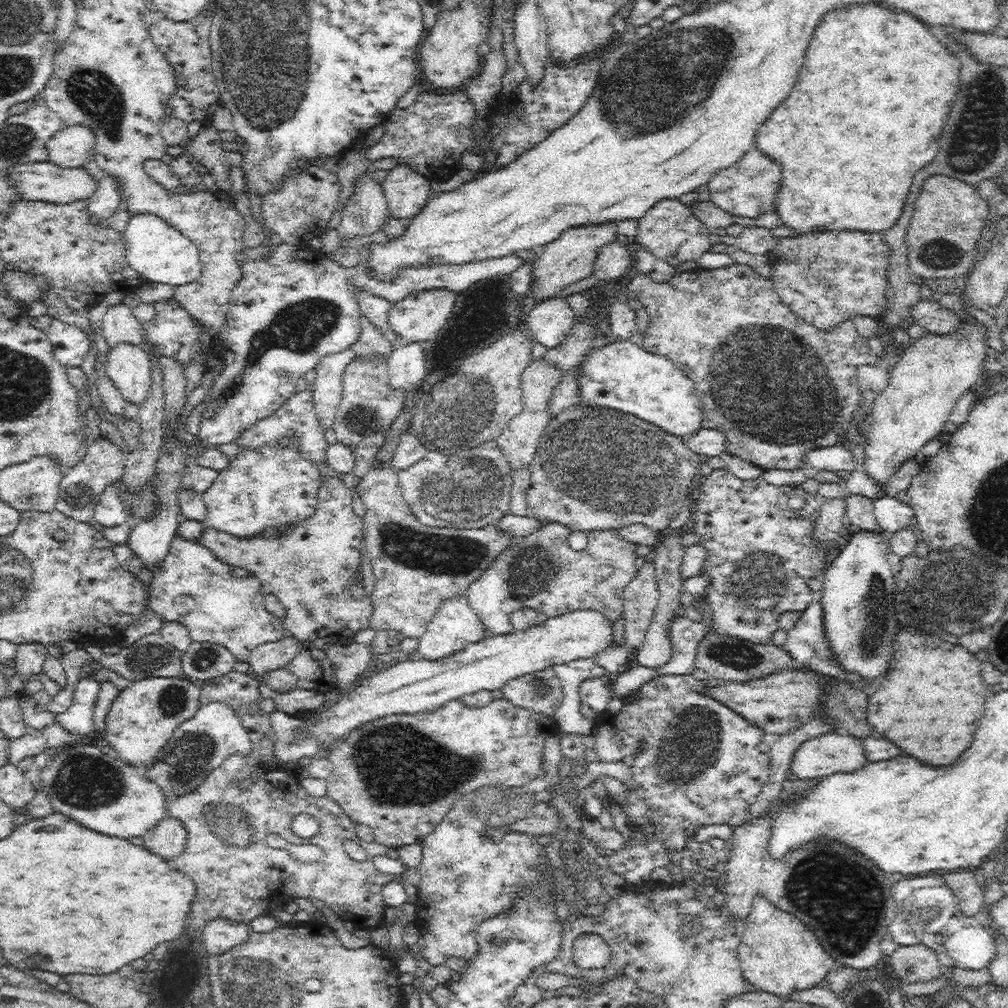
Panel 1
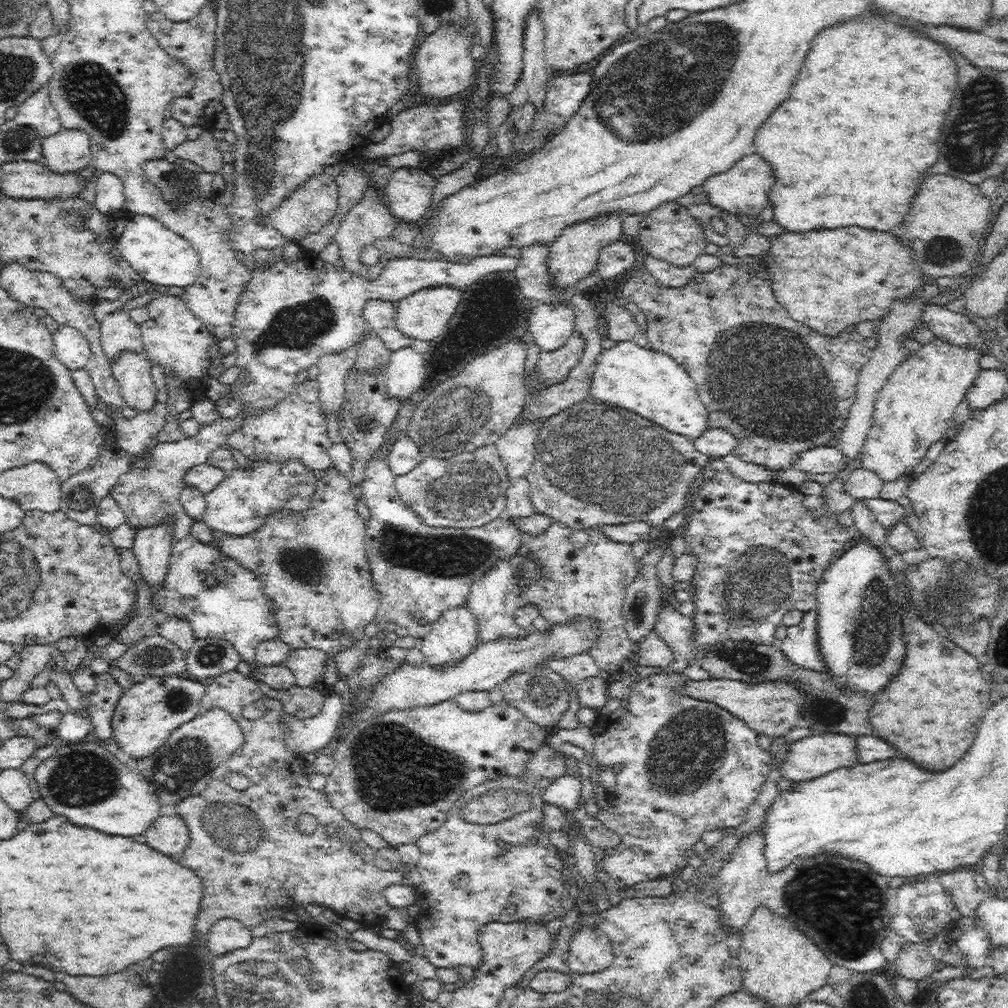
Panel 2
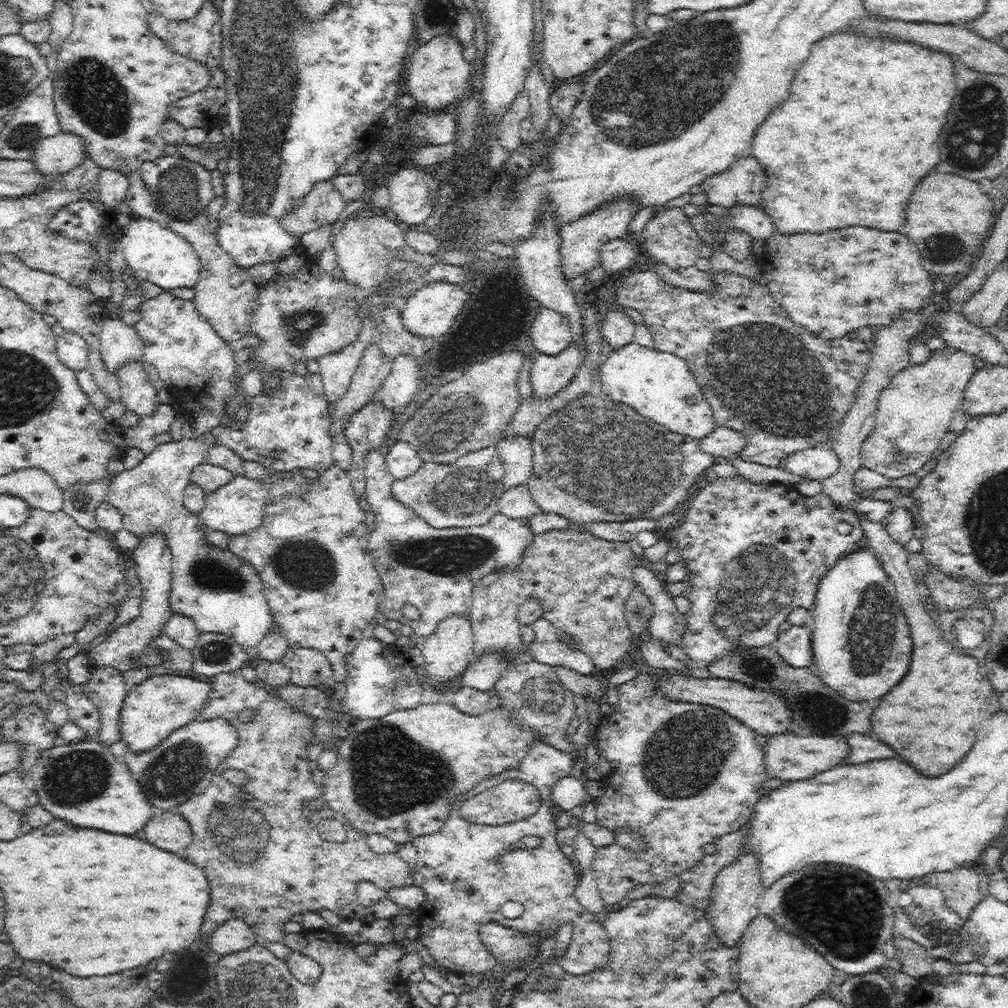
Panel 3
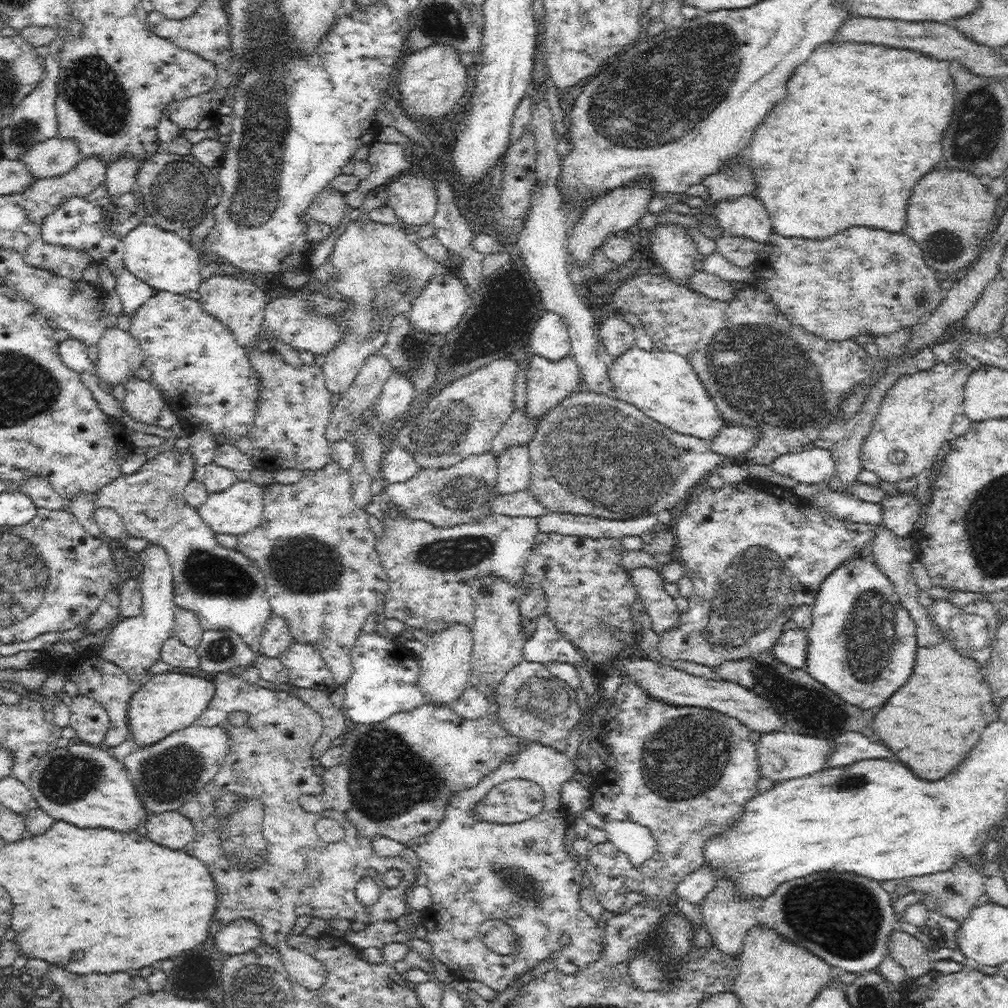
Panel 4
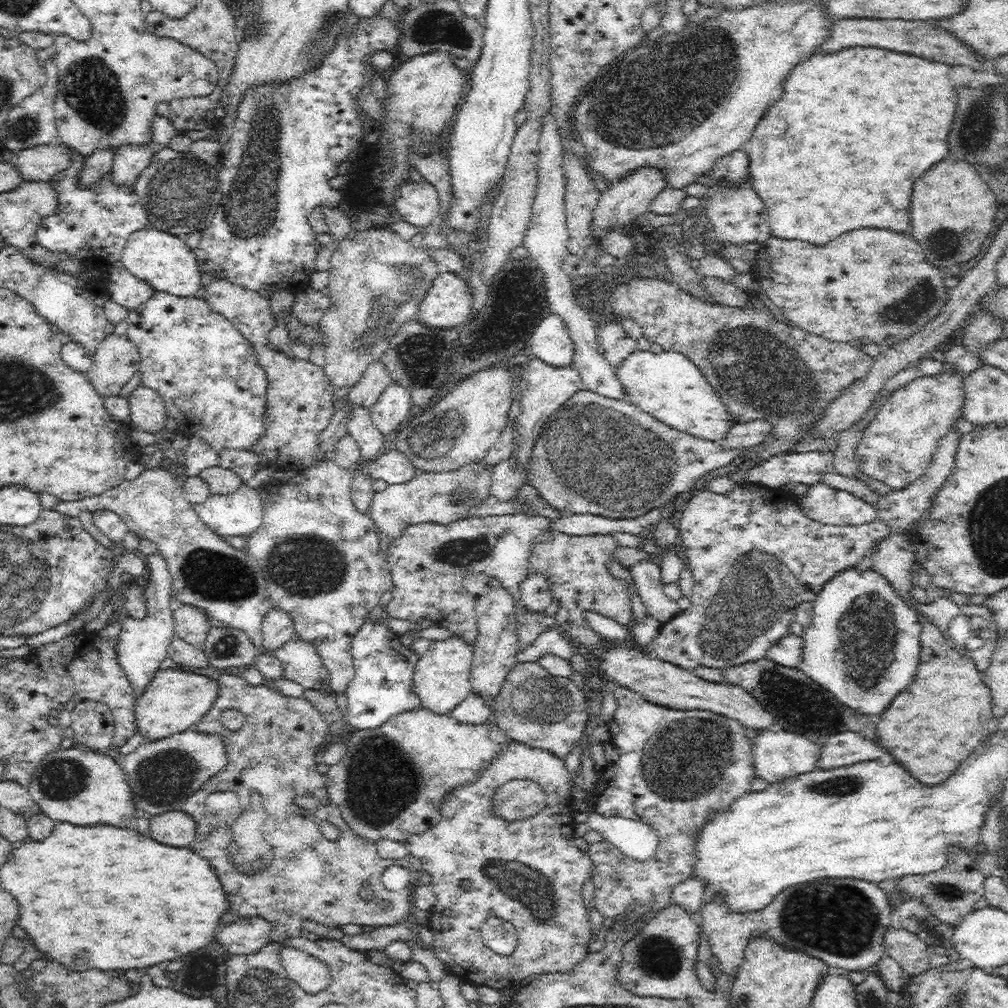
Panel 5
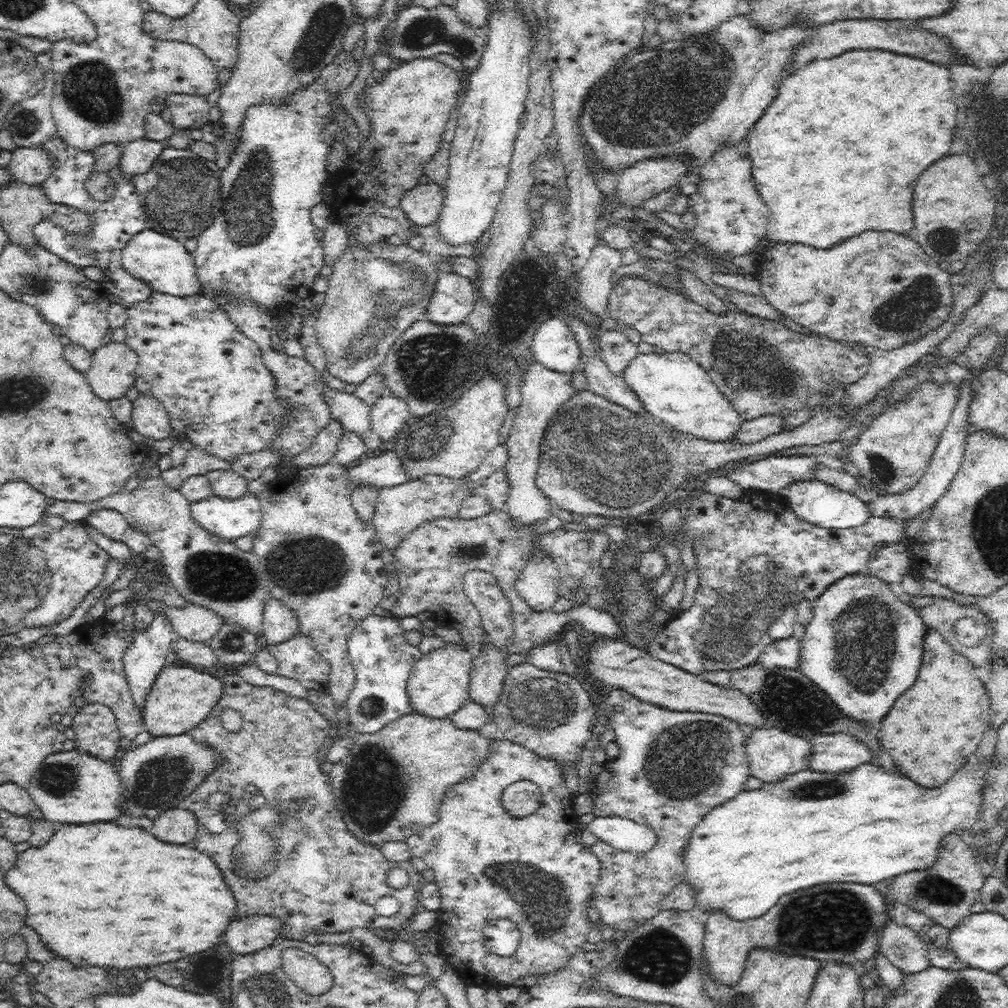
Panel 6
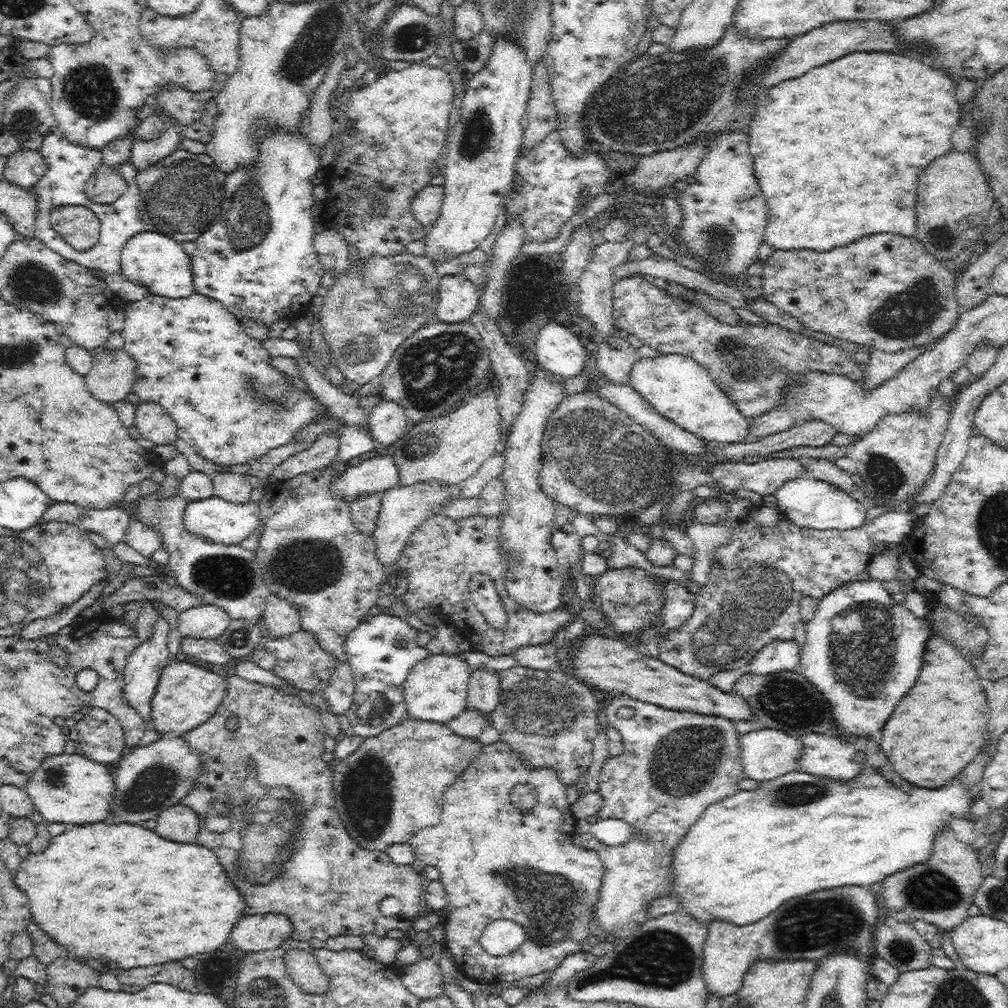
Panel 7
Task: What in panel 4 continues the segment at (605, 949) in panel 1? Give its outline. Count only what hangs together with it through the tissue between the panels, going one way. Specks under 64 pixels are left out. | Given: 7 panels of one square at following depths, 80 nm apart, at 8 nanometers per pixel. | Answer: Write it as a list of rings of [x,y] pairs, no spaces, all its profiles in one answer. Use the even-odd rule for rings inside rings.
[[[530,741],[522,746],[514,764],[504,764],[496,769],[494,774],[484,777],[472,790],[456,795],[452,804],[448,805],[443,823],[435,831],[407,842],[406,846],[418,857],[420,867],[417,872],[428,876],[425,886],[430,891],[430,905],[423,909],[420,923],[426,927],[423,940],[428,942],[433,955],[449,968],[454,978],[479,980],[495,991],[503,991],[511,979],[536,967],[541,960],[549,957],[553,957],[555,966],[568,975],[586,970],[602,958],[607,945],[607,933],[598,926],[595,918],[580,906],[577,896],[582,887],[583,871],[569,857],[563,844],[563,835],[569,824],[564,821],[567,810],[561,802],[560,789],[566,781],[573,778],[574,770],[575,762],[568,758],[568,754]],[[514,777],[530,779],[542,788],[544,803],[540,814],[514,824],[480,822],[468,815],[470,805],[481,800],[498,782]],[[526,842],[531,842],[532,845],[526,847]],[[508,904],[522,907],[517,918],[508,917]],[[492,919],[506,922],[521,939],[521,947],[516,954],[500,955],[481,945],[478,938],[481,924]],[[564,932],[569,934],[571,940],[565,947],[561,947],[559,937]]]

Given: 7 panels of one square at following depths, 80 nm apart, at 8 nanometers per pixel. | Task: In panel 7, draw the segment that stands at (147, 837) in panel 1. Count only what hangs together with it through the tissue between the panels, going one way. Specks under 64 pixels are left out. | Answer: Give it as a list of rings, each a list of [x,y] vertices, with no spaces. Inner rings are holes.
[[[182,804],[161,812],[156,818],[153,831],[172,842],[193,843],[199,830],[196,813]]]

